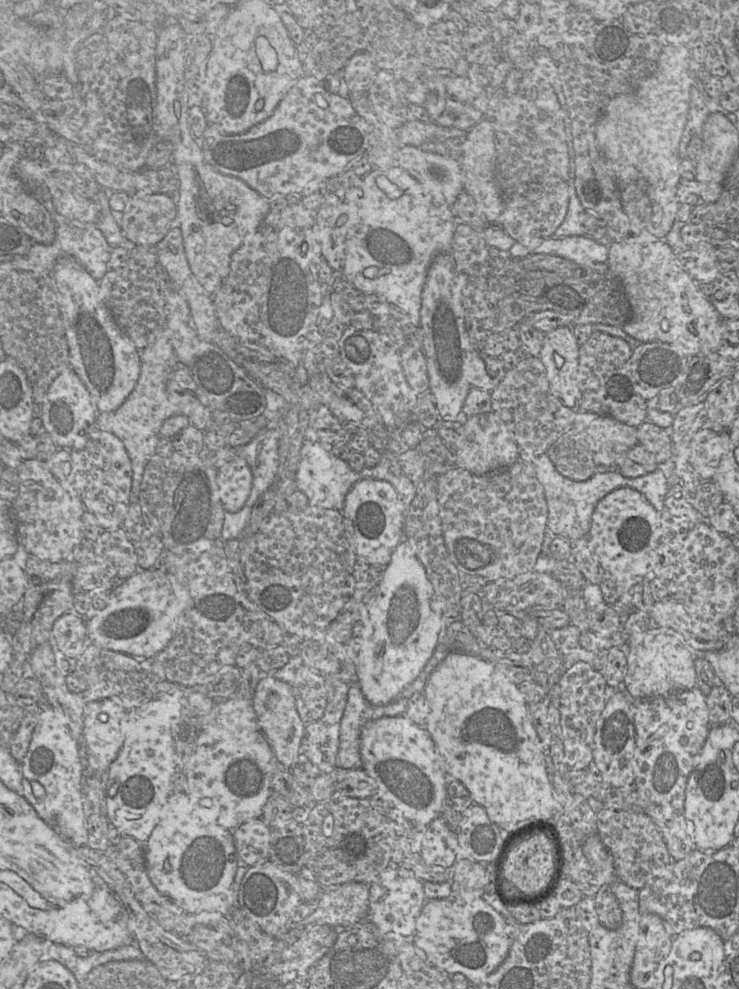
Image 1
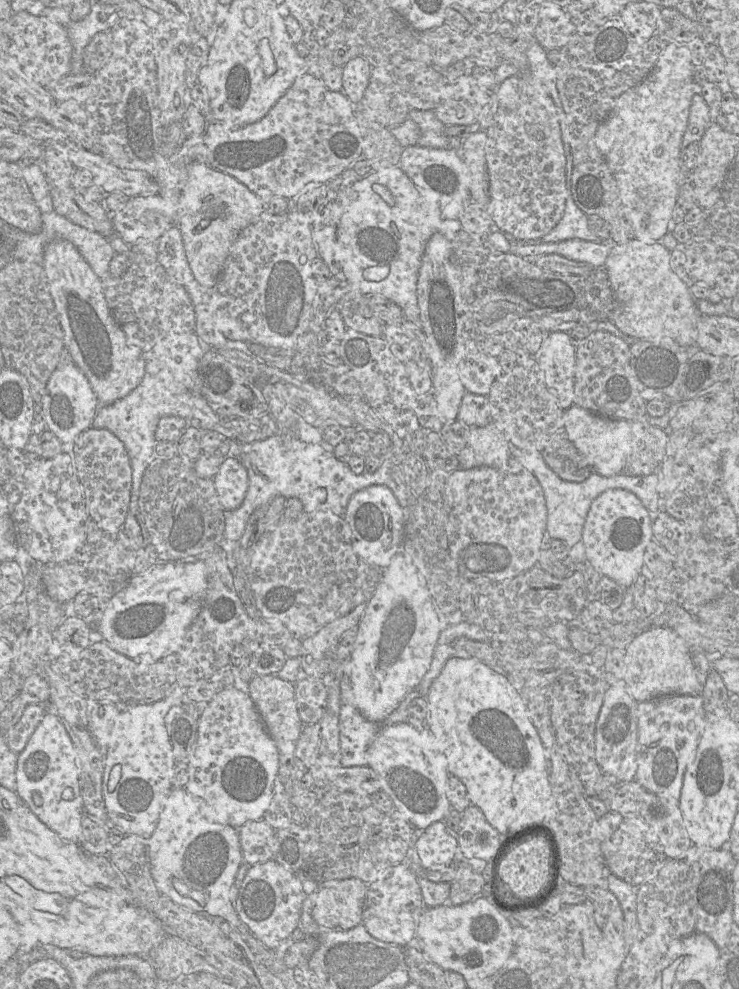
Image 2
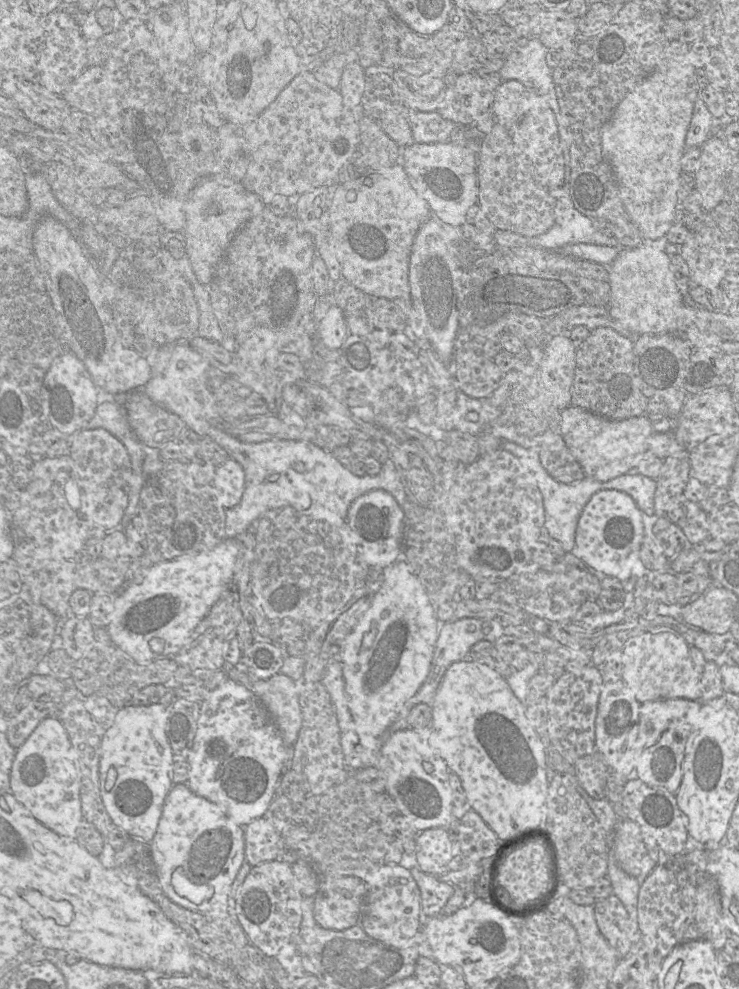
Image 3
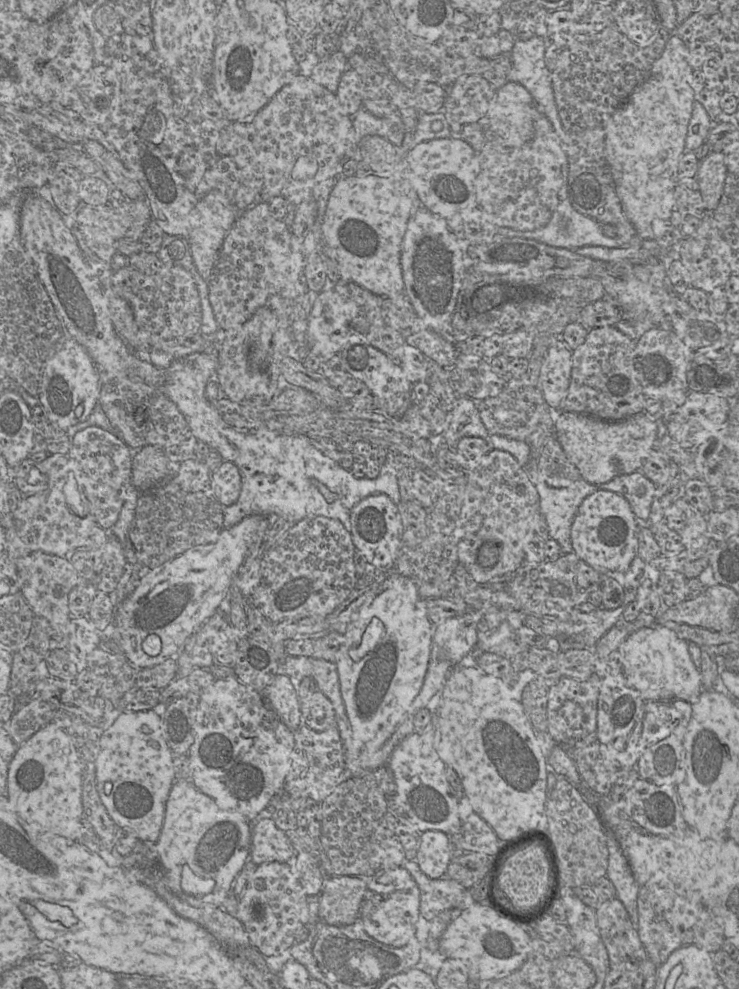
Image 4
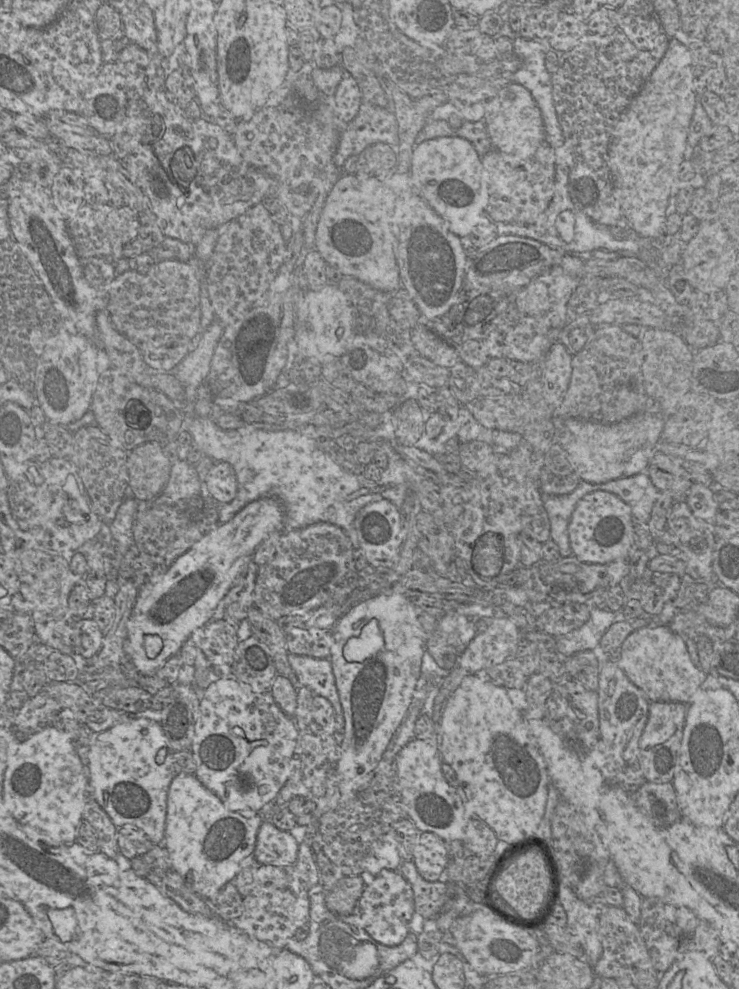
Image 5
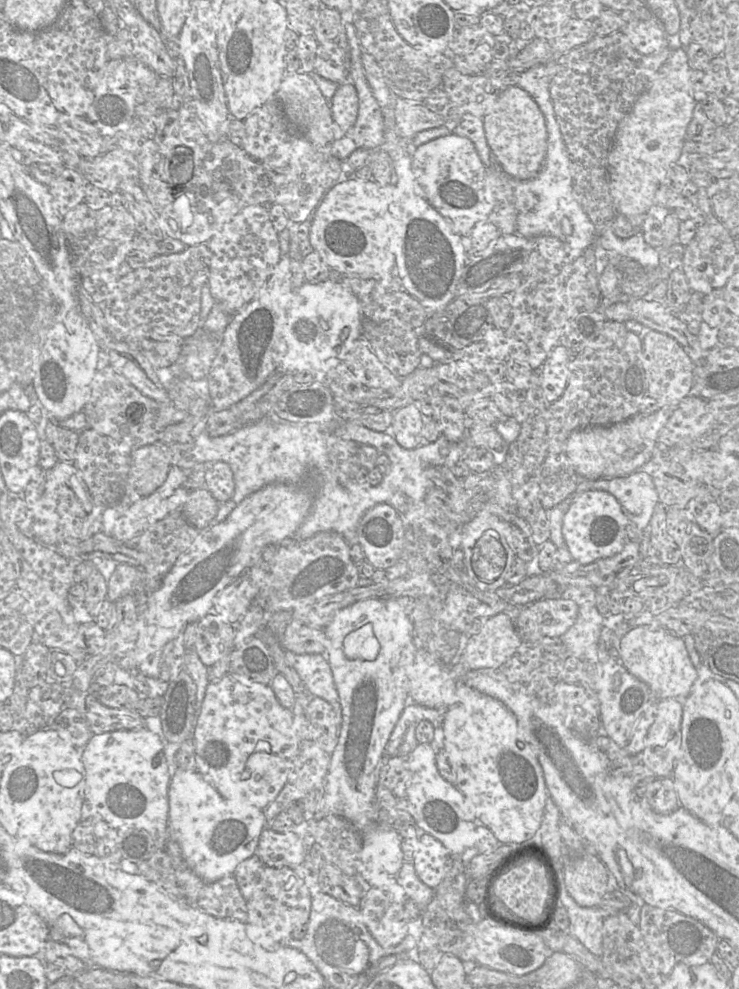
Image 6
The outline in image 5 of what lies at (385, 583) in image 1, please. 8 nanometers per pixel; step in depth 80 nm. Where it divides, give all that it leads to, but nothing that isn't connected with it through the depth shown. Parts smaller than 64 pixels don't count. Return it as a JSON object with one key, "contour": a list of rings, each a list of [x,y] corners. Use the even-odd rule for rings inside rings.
{"contour":[[[384,590],[349,608],[332,628],[334,643],[329,660],[343,710],[343,730],[340,735],[340,758],[329,778],[329,788],[316,801],[314,820],[347,803],[372,780],[394,733],[406,715],[416,690],[421,685],[422,658],[427,634],[417,616],[417,609],[402,593]]]}

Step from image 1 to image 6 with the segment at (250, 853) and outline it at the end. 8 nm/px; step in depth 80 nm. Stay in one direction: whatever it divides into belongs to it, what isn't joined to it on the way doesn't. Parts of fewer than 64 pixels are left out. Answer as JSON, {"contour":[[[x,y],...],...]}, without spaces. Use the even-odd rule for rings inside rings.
{"contour":[[[266,826],[259,838],[256,854],[264,865],[289,867],[302,878],[302,863],[306,858],[306,842],[293,830],[279,833]]]}

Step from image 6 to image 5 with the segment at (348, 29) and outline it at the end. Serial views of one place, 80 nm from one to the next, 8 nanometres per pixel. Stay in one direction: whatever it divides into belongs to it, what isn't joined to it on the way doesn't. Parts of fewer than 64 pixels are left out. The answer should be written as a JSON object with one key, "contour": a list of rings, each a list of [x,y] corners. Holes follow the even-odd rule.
{"contour":[[[362,101],[357,116],[342,131],[334,164],[341,169],[346,159],[360,155],[370,145],[385,143],[398,147],[398,124],[394,111]]]}

